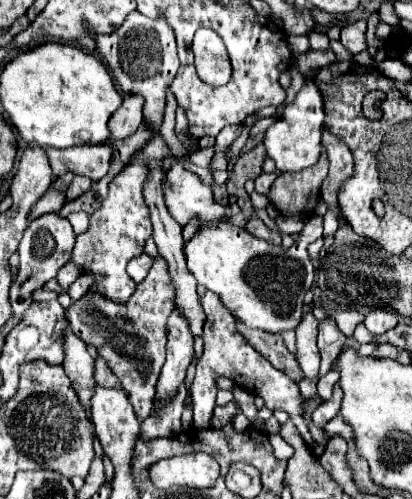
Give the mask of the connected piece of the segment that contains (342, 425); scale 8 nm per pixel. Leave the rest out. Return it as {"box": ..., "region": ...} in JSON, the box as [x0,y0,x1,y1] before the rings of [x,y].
{"box":[324,414,356,450],"region":[[[338,414],[338,416],[334,416],[328,424],[326,424],[326,428],[324,428],[325,433],[329,434],[329,438],[334,435],[340,435],[346,442],[348,442],[348,446],[350,448],[354,448],[356,450],[356,444],[354,444],[354,440],[352,440],[352,428],[348,428],[348,424],[346,424],[346,420]]]}

